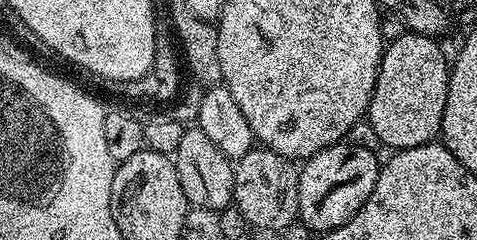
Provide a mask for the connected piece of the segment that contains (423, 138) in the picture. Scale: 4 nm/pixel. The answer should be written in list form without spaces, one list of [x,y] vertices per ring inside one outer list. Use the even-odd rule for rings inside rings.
[[[404,31],[396,41],[390,42],[383,50],[383,58],[379,61],[379,74],[375,80],[375,86],[373,87],[373,95],[371,96],[371,102],[367,108],[365,119],[373,127],[373,131],[377,131],[377,139],[380,146],[386,147],[388,150],[398,151],[401,149],[412,149],[413,147],[421,147],[422,145],[434,142],[436,138],[440,136],[443,127],[443,116],[445,115],[445,99],[447,98],[447,74],[449,72],[449,57],[443,54],[443,49],[438,40],[434,37],[426,37],[420,33],[412,33],[410,31]]]

